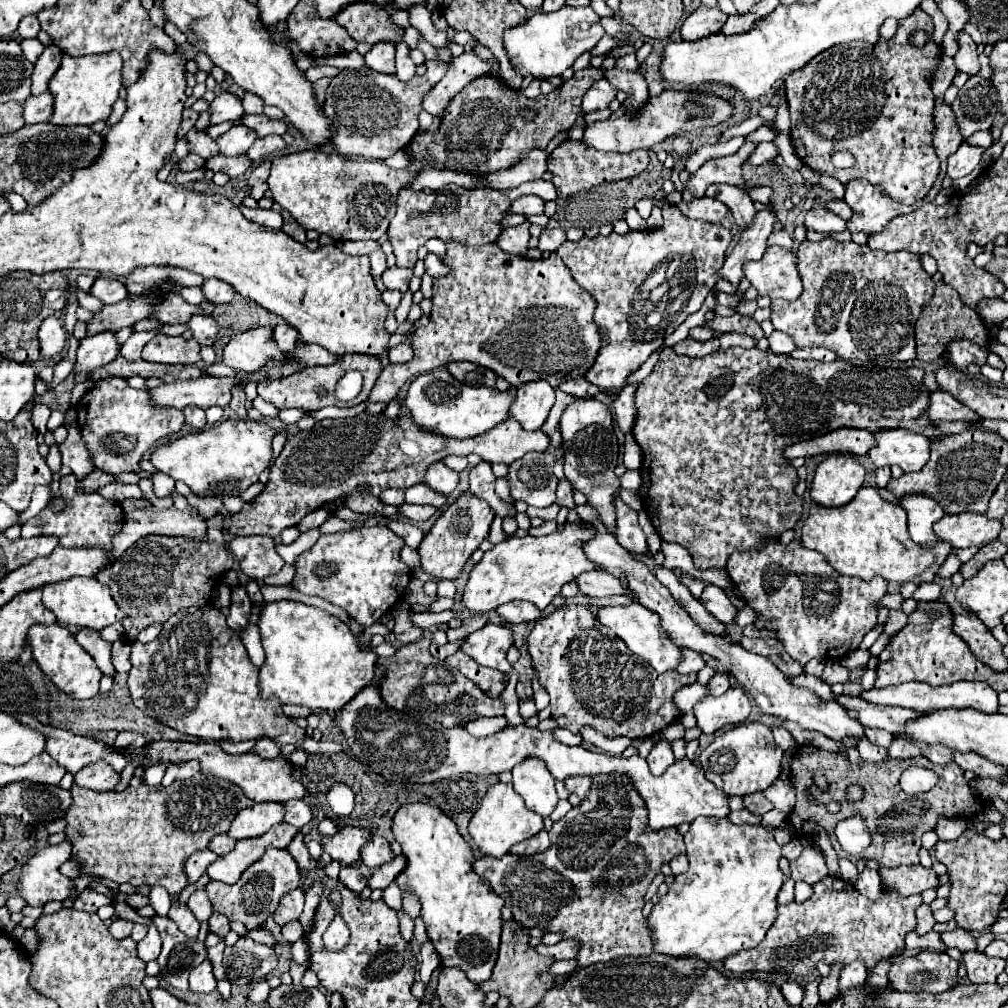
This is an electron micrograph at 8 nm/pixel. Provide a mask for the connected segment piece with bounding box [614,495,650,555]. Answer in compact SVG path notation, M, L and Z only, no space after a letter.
M618 495L614 499L614 505L616 505L616 533L614 533L616 541L634 555L650 555L646 535L638 525L638 513L630 509L626 503L622 503Z

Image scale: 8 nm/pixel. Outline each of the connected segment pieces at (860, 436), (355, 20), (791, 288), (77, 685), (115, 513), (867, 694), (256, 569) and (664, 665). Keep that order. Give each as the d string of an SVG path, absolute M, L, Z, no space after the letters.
M836 429L834 433L826 433L818 439L802 441L790 445L786 449L786 457L814 457L814 455L832 455L832 453L852 453L852 455L868 455L868 451L876 445L876 439L870 431L860 429Z
M366 3L350 5L350 9L344 9L334 17L352 39L368 45L376 45L380 41L398 43L404 37L404 29L400 29L392 19L390 13L384 7L372 7Z
M774 245L774 247L766 249L766 253L760 261L746 263L744 275L750 279L752 287L756 287L760 295L768 295L770 299L796 299L802 293L802 279L796 269L796 263L798 263L798 257L792 249Z
M54 623L54 625L34 625L28 631L28 641L34 653L34 659L38 661L42 673L66 695L74 697L74 699L90 699L98 693L98 683L102 677L102 671L98 669L98 665L94 665L94 659L74 641L74 635Z
M74 475L60 477L60 491L66 493L70 505L62 513L54 513L50 507L46 507L44 511L40 511L36 517L28 519L22 525L22 537L32 537L32 533L50 533L60 539L62 547L96 547L96 545L110 547L112 537L120 531L124 521L122 507L116 501L108 501L98 493L78 495Z
M902 683L886 689L872 689L864 691L862 699L874 705L896 705L896 707L908 707L908 709L918 709L918 711L932 711L932 709L964 709L964 707L974 707L982 709L984 713L996 713L998 709L998 693L990 689L990 685L982 683L954 683L954 685L942 685L942 687L932 687L928 683Z
M234 537L230 551L238 559L240 571L250 579L266 579L282 569L284 561L274 549L270 537Z
M630 603L630 605L622 605L622 607L602 607L602 609L598 609L596 619L604 627L610 627L628 645L628 649L632 653L636 653L644 661L648 661L658 673L676 669L676 665L680 663L680 647L670 643L668 637L662 633L662 629L658 627L658 615L650 613L640 603Z

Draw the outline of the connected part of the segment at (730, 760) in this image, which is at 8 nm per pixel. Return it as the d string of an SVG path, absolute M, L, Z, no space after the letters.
M742 723L718 735L702 753L700 765L706 777L726 795L750 795L770 787L780 775L782 749L774 743L770 727L762 723Z

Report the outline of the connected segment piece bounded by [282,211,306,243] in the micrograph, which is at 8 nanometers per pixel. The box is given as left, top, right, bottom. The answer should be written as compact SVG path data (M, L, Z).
M282 211L282 217L284 217L284 225L282 225L282 231L286 235L290 235L292 239L300 241L300 243L306 243L306 231L294 221L294 217L290 217L288 211Z

